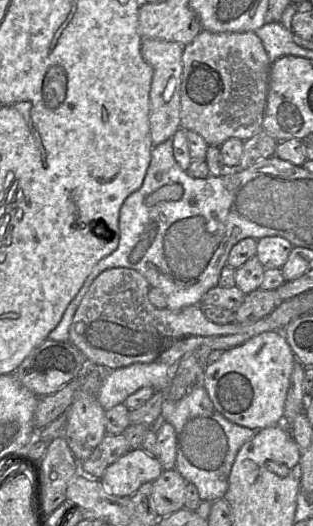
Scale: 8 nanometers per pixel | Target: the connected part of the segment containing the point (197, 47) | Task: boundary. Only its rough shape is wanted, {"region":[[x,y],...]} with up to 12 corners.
{"region":[[254,31],[183,46],[180,129],[208,146],[263,130],[270,66]]}

